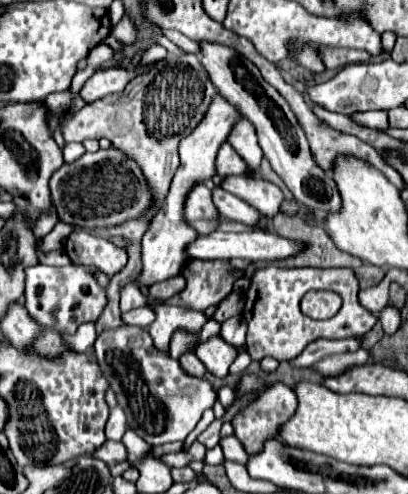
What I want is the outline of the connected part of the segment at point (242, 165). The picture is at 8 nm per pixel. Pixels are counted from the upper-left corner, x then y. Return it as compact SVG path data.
M229 143L221 145L215 165L217 165L217 173L223 177L227 177L227 175L251 175L247 163L239 157L239 153Z

